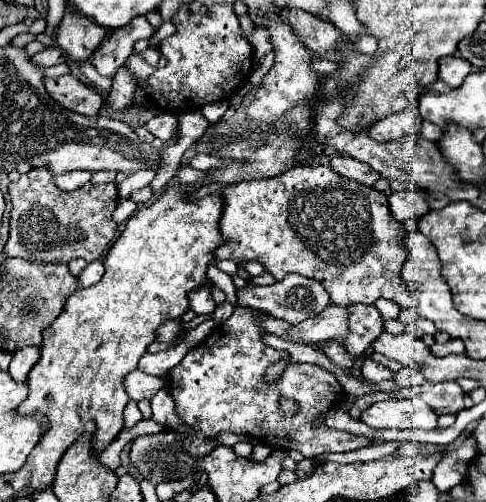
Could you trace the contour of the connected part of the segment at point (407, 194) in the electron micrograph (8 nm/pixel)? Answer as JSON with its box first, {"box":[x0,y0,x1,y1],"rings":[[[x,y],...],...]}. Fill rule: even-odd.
{"box":[389,189,429,223],"rings":[[[407,189],[389,195],[389,209],[399,223],[405,223],[411,217],[423,217],[429,211],[429,205],[417,193]]]}

